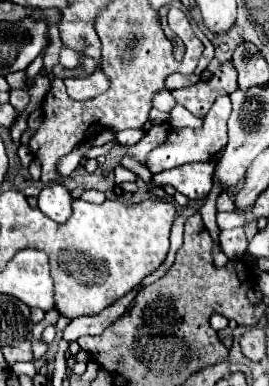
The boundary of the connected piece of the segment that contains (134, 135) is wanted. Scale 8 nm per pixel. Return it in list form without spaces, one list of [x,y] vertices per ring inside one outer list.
[[[125,129],[125,131],[117,133],[117,141],[121,145],[135,145],[137,141],[141,141],[141,137],[143,137],[141,129]]]

